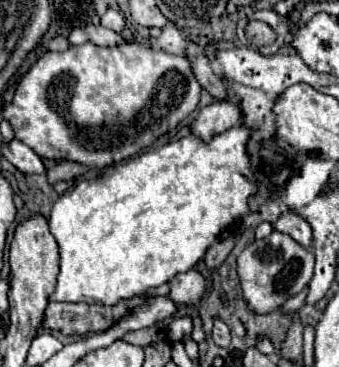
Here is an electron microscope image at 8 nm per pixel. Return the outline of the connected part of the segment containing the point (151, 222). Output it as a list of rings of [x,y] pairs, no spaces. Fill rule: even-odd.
[[[235,126],[215,136],[209,144],[203,144],[195,136],[185,136],[125,164],[109,166],[103,174],[83,180],[71,192],[61,194],[49,216],[49,228],[61,254],[57,288],[49,298],[55,302],[113,306],[123,298],[139,296],[147,288],[169,282],[179,272],[191,270],[205,256],[205,250],[217,242],[221,230],[249,212],[247,198],[255,194],[245,144],[249,134],[251,130]]]

